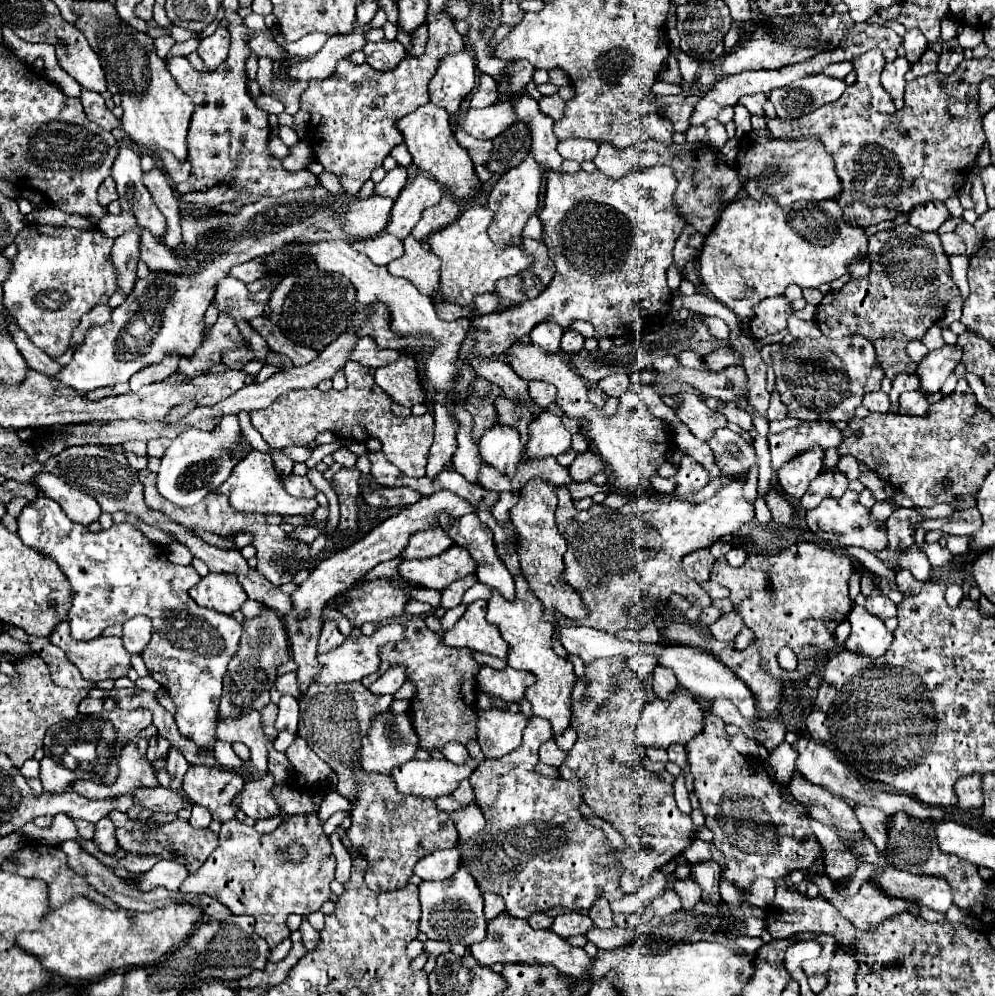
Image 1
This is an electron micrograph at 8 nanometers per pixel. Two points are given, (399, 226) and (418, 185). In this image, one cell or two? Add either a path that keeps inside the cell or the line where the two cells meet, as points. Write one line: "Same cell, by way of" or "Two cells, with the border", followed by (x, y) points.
Same cell, by way of (397, 217)

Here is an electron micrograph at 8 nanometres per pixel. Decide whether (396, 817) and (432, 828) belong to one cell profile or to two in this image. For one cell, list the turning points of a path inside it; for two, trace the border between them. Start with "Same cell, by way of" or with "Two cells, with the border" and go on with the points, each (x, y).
Same cell, by way of (413, 822)

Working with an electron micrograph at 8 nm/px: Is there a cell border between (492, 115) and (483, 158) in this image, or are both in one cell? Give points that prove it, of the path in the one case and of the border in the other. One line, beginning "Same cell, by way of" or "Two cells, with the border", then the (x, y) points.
Two cells, with the border (457, 128), (466, 130), (469, 134), (471, 134), (471, 136), (474, 136), (475, 138), (480, 138), (483, 140), (492, 140)

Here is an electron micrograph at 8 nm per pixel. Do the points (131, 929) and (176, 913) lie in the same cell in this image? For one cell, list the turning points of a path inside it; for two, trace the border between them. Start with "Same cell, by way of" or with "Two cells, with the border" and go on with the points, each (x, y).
Same cell, by way of (153, 932)

